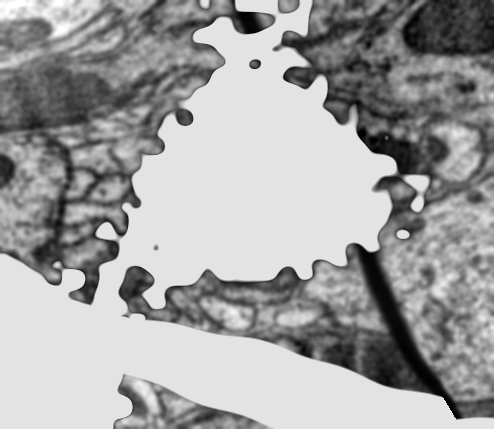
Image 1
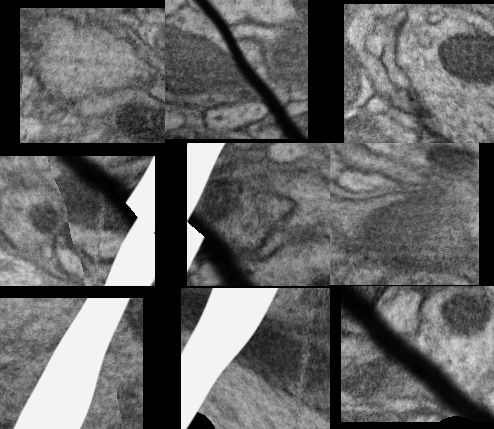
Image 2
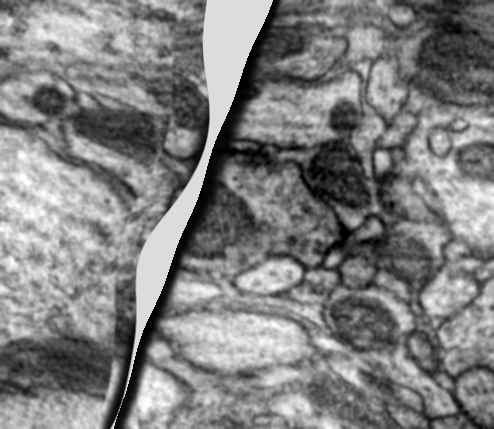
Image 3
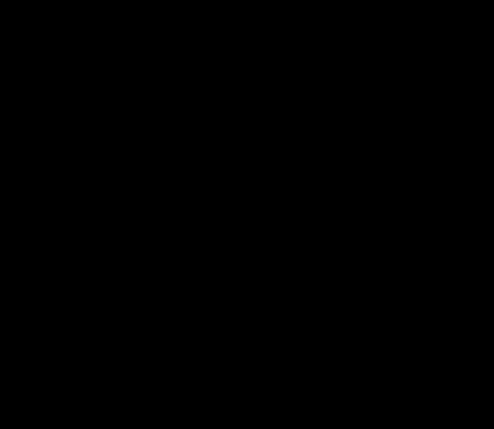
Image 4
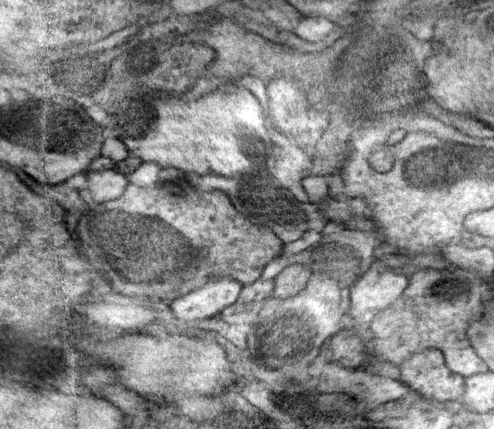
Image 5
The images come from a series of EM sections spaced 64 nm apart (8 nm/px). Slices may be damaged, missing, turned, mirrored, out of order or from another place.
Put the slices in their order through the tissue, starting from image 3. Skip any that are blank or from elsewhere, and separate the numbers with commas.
3, 5, 2, 1

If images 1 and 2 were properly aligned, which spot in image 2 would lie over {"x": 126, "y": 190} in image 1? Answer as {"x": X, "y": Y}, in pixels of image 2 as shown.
{"x": 364, "y": 67}

